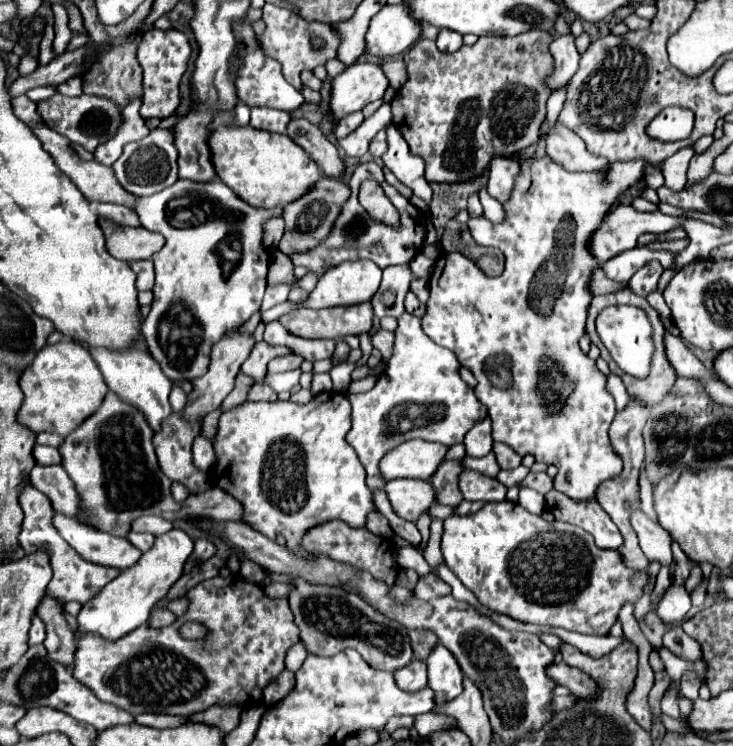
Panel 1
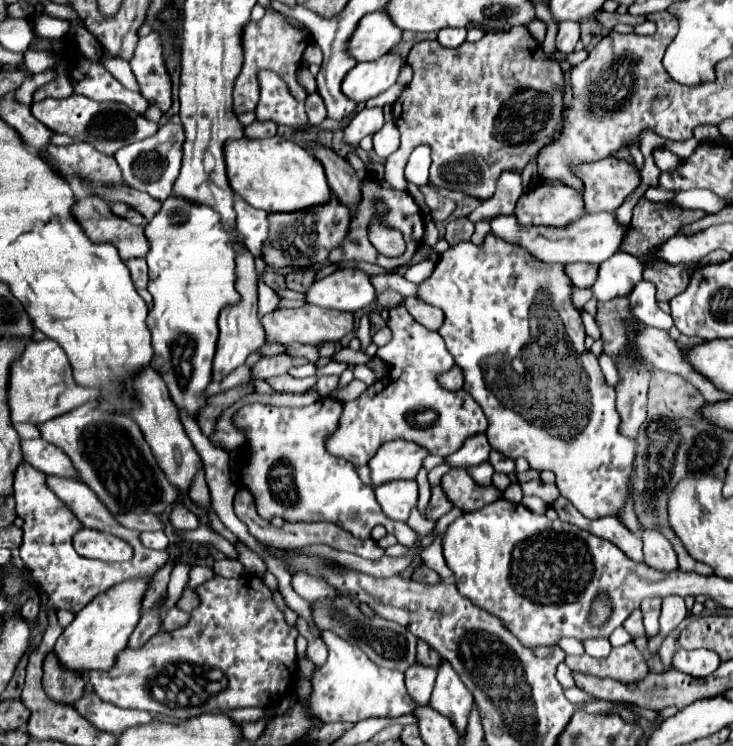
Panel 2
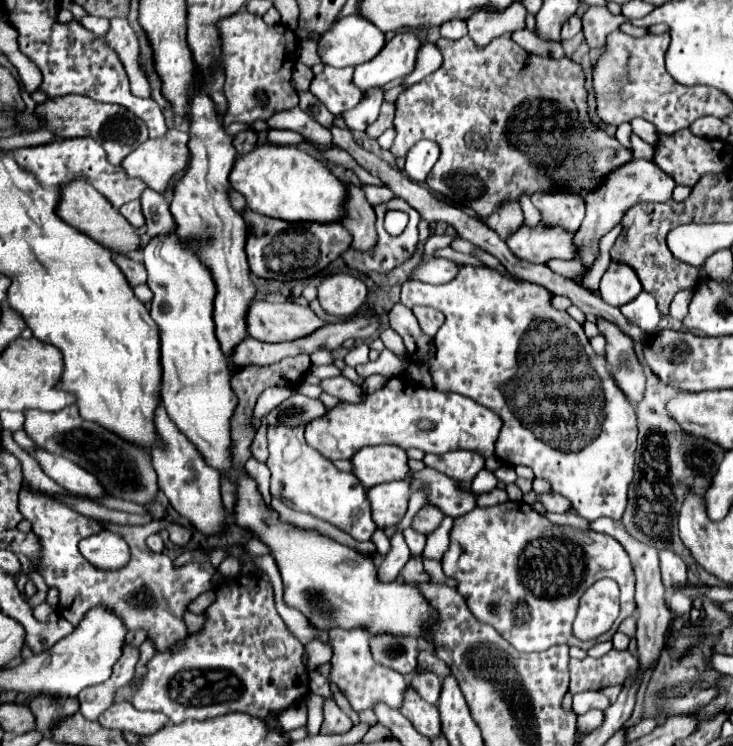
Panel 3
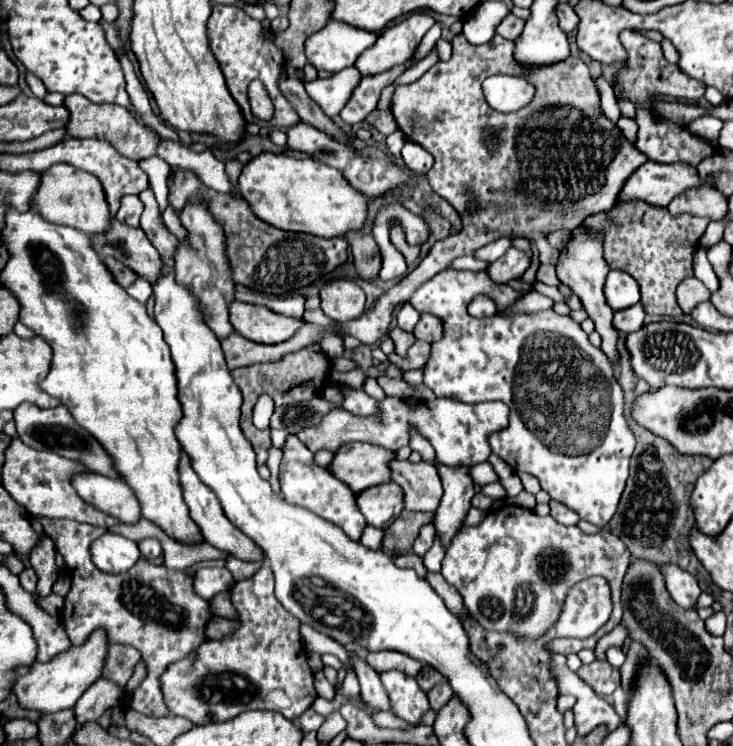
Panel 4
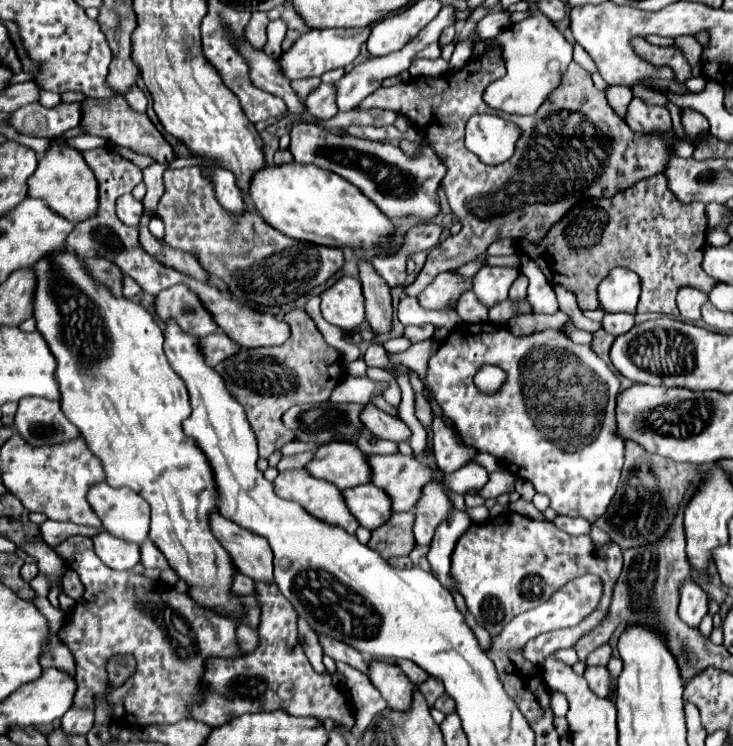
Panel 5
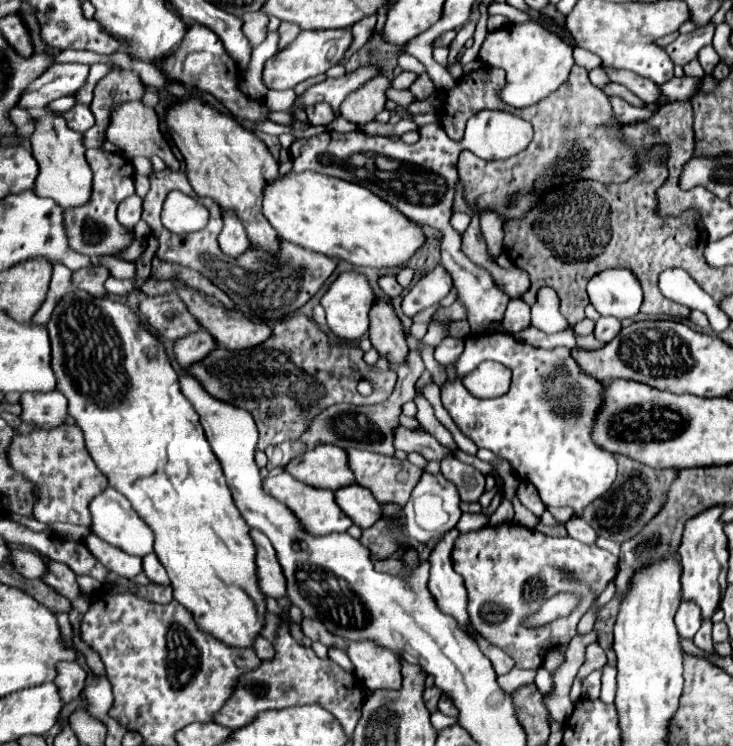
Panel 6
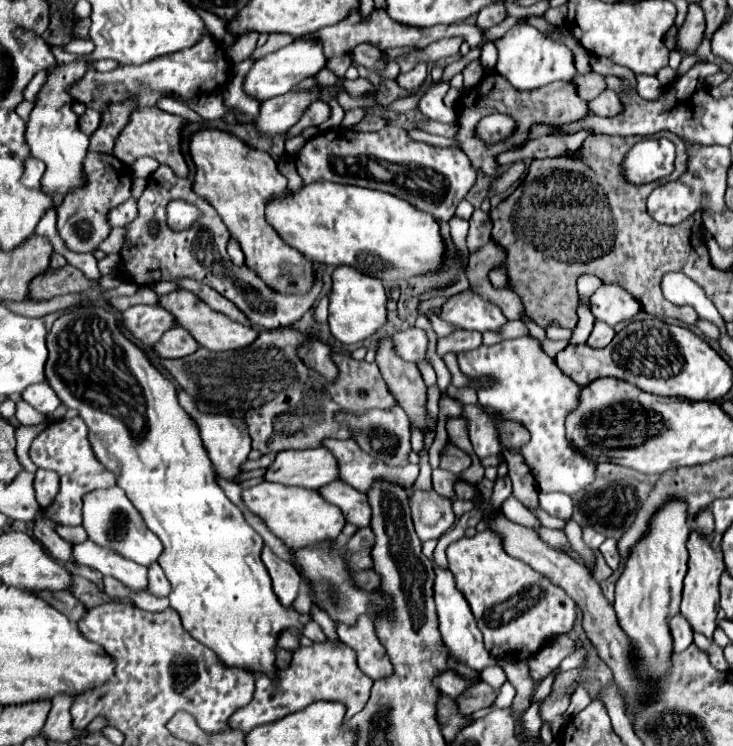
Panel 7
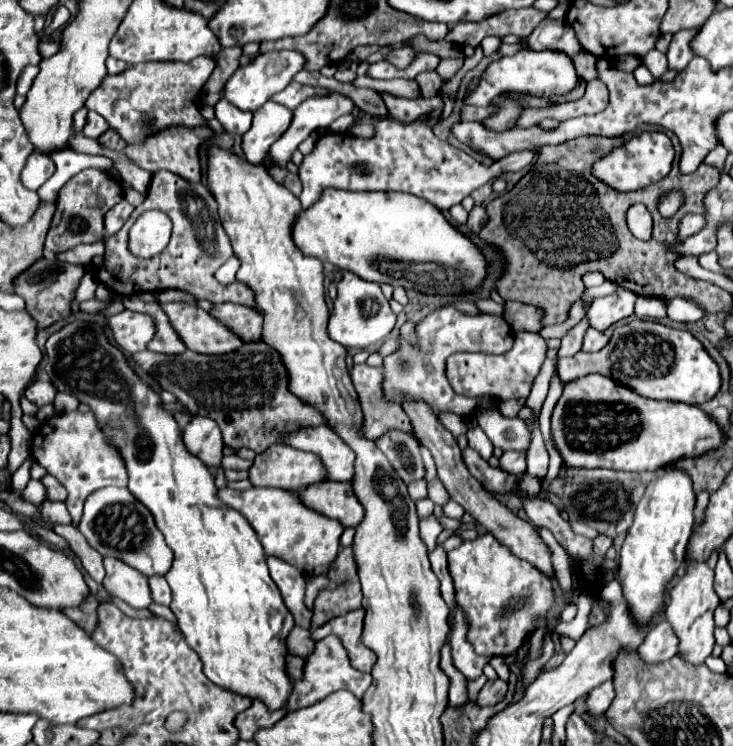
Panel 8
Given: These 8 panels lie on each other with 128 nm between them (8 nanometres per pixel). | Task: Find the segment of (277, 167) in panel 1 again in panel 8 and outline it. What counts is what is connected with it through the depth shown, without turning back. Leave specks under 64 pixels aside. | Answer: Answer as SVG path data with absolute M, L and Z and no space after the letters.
M328 190L316 206L300 212L292 230L296 246L302 252L316 256L322 262L330 262L340 270L348 270L368 282L386 282L390 286L398 284L406 290L416 290L428 296L470 300L488 278L488 260L482 250L454 224L450 224L434 204L406 192Z

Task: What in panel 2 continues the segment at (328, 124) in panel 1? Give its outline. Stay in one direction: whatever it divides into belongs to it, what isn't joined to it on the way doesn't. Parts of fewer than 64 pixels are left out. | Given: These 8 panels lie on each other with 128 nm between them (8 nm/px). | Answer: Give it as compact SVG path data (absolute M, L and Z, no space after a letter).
M394 50L374 62L358 62L342 80L342 92L354 102L370 100L388 90L406 66L406 56L400 56Z

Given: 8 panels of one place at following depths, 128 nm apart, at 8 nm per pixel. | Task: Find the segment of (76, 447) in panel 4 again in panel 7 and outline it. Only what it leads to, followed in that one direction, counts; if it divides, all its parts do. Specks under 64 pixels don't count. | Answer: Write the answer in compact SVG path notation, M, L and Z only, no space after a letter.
M46 380L28 386L28 388L22 392L22 398L24 398L32 408L36 408L36 410L42 412L42 414L54 412L54 410L58 408L58 404L60 404L60 398L56 396L56 392L52 390L52 386L50 386Z

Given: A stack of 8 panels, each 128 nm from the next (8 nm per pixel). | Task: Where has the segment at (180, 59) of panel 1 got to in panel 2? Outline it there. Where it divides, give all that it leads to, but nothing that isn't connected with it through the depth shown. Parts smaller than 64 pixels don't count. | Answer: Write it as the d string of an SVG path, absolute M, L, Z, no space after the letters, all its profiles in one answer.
M148 34L140 38L136 52L130 60L130 68L140 84L140 94L146 100L154 100L162 112L172 104L170 98L170 76L166 74L162 62L162 48L158 34Z

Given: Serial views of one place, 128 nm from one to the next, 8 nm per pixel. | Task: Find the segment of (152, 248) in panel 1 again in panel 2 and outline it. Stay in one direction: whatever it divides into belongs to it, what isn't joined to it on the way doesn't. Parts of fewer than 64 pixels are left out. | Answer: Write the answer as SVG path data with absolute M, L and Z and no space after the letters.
M84 196L80 200L76 200L76 204L72 206L72 216L80 222L80 226L84 228L84 232L88 234L88 238L96 244L112 244L116 246L118 254L122 260L130 260L130 258L142 258L148 252L148 240L144 236L144 226L134 226L128 220L118 218L116 214L112 214L108 202L100 196Z

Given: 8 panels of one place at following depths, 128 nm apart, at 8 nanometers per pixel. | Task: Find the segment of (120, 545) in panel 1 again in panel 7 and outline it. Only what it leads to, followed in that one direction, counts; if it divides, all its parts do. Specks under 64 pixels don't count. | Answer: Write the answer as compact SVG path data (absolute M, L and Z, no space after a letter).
M90 540L72 546L72 554L78 564L86 564L102 574L110 574L112 578L120 580L126 588L130 588L134 592L144 590L148 584L148 568L144 568L132 560L126 560L116 552L100 548L100 546L92 544Z

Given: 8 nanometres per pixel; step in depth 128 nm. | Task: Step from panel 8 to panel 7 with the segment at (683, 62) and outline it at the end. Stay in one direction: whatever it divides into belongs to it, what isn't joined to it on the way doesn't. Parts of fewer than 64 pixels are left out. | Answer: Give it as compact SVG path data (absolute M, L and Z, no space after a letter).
M690 4L688 6L688 14L684 24L678 28L678 36L676 36L676 48L684 54L694 54L698 50L698 46L704 40L704 12L698 4Z

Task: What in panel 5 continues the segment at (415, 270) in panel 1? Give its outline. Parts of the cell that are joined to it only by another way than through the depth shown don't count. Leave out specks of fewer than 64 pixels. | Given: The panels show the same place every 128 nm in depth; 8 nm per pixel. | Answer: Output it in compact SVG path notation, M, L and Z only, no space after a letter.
M517 254L511 256L488 256L488 260L486 260L486 264L488 266L507 266L507 267L521 267L521 263Z

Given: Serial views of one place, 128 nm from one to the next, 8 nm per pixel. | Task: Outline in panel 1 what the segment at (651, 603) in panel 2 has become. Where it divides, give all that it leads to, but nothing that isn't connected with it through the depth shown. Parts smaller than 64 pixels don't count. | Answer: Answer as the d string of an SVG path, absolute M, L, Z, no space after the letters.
M662 566L659 570L659 573L656 578L655 588L651 595L651 600L654 600L664 594L664 592L670 587L671 579L670 579L670 567Z

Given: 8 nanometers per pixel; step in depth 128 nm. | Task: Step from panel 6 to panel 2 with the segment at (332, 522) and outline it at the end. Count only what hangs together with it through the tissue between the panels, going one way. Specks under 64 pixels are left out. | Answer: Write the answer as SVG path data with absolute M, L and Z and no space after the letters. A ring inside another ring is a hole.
M320 398L316 404L308 408L276 408L270 404L248 404L238 410L234 416L234 424L248 432L248 454L246 464L244 460L238 466L240 484L244 484L256 500L256 508L262 518L270 520L272 516L282 516L288 522L334 522L354 534L356 538L370 538L370 532L376 524L386 526L388 532L398 532L398 542L406 548L414 548L418 542L418 534L406 526L406 522L394 522L380 512L380 506L374 498L374 488L360 480L356 469L342 458L336 458L326 452L324 442L336 430L338 418L342 412L342 404L332 398ZM288 468L290 480L294 486L294 498L288 492Z

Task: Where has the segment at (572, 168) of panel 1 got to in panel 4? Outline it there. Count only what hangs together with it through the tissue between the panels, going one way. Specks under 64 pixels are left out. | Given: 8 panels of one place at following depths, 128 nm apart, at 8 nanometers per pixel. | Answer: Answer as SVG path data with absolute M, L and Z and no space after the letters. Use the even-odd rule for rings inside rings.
M648 160L628 178L618 198L640 198L648 204L668 206L676 196L684 194L686 190L698 190L702 186L714 186L714 180L702 178L698 174L698 168L692 164L656 164ZM576 228L572 232L570 242L566 244L566 248L560 254L560 262L556 266L558 278L560 282L568 284L572 288L572 292L576 296L580 296L584 310L588 312L588 316L594 320L598 334L602 336L602 352L606 356L610 356L610 362L616 364L618 362L618 354L616 354L616 340L618 340L618 332L612 328L612 308L606 304L602 286L606 280L606 274L610 272L606 260L602 258L602 242L600 242L600 234L588 234L584 228Z

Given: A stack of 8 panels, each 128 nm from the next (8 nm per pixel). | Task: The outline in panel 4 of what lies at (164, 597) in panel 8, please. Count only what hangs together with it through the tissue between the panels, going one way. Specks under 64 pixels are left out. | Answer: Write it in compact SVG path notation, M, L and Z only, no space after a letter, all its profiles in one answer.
M144 538L138 542L138 548L140 548L140 554L144 560L148 562L156 562L160 556L162 556L162 546L156 538Z

